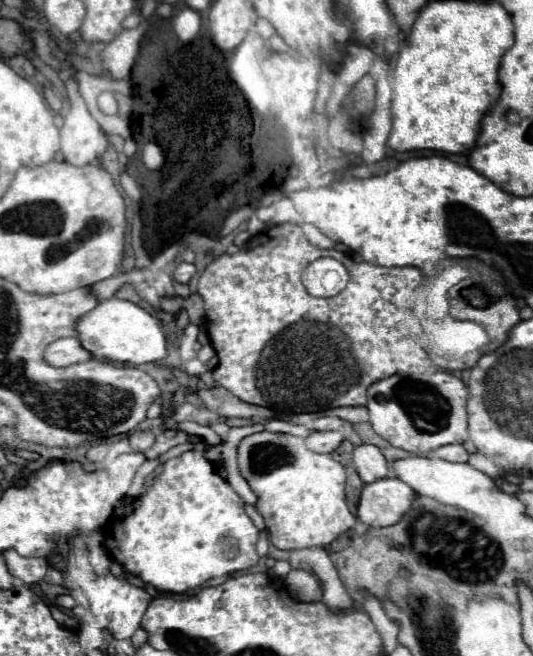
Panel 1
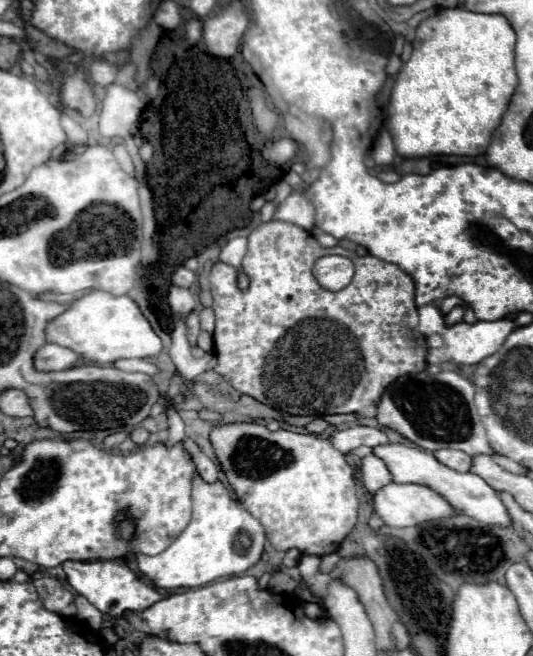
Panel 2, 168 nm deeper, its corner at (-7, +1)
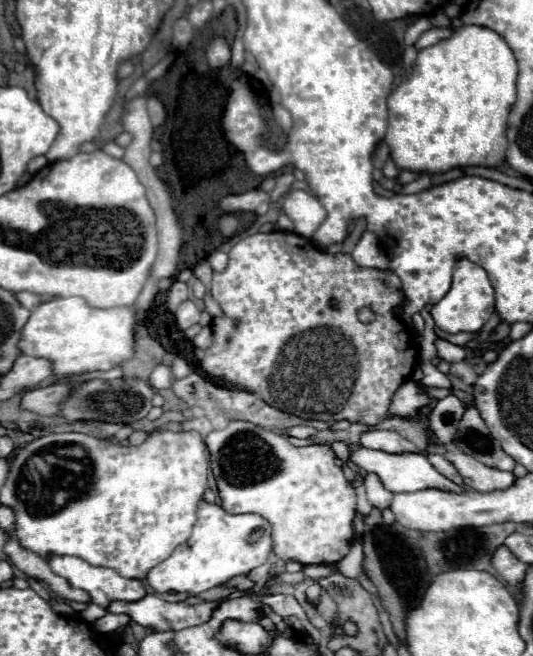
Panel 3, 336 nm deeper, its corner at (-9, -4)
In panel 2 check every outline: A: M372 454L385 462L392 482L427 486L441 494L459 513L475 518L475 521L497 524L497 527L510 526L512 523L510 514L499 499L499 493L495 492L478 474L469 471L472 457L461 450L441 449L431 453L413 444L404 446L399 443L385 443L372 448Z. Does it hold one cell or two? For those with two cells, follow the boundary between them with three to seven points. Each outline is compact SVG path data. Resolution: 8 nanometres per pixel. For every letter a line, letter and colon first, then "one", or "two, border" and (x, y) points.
A: two, border (434, 453), (445, 465), (458, 471), (468, 471)

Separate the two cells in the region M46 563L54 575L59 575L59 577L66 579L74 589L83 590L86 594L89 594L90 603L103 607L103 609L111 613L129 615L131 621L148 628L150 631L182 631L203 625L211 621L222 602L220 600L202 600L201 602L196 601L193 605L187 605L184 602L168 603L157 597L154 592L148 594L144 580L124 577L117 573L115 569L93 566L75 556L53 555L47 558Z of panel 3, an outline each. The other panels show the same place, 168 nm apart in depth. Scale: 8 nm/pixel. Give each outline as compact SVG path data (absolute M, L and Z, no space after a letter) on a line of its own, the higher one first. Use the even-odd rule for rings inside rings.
M53 555L47 558L46 563L54 575L66 579L74 589L85 591L86 594L89 594L90 603L103 607L103 609L108 609L113 602L137 602L139 599L145 598L145 595L148 595L147 585L144 580L124 577L117 573L115 569L93 566L75 556Z
M153 592L137 602L113 602L106 610L129 615L131 621L150 631L182 631L211 621L221 602L202 600L193 605L168 603Z

